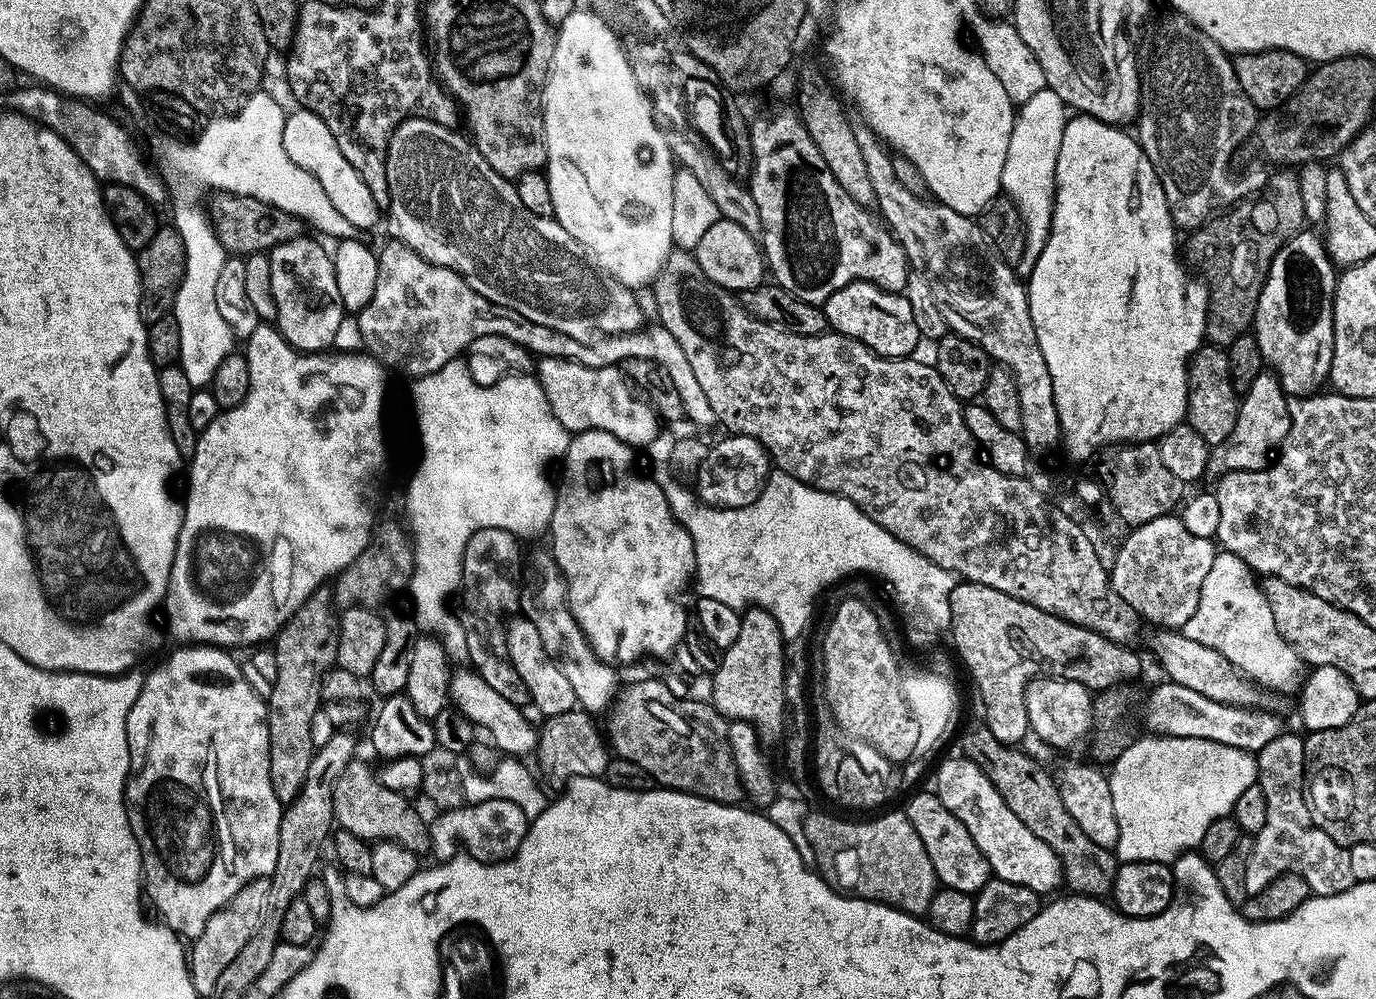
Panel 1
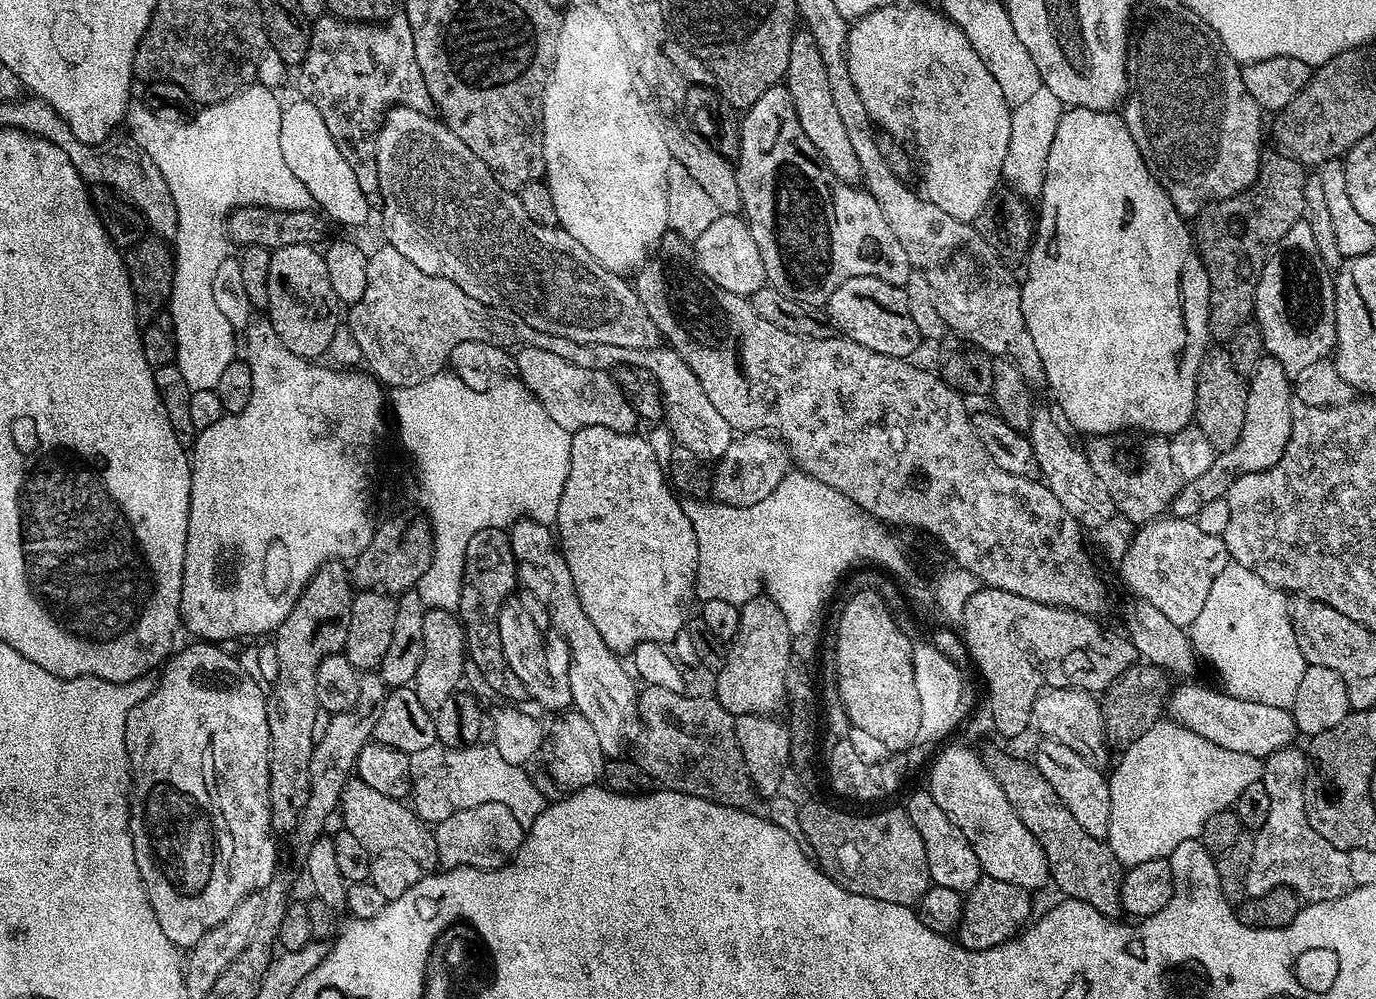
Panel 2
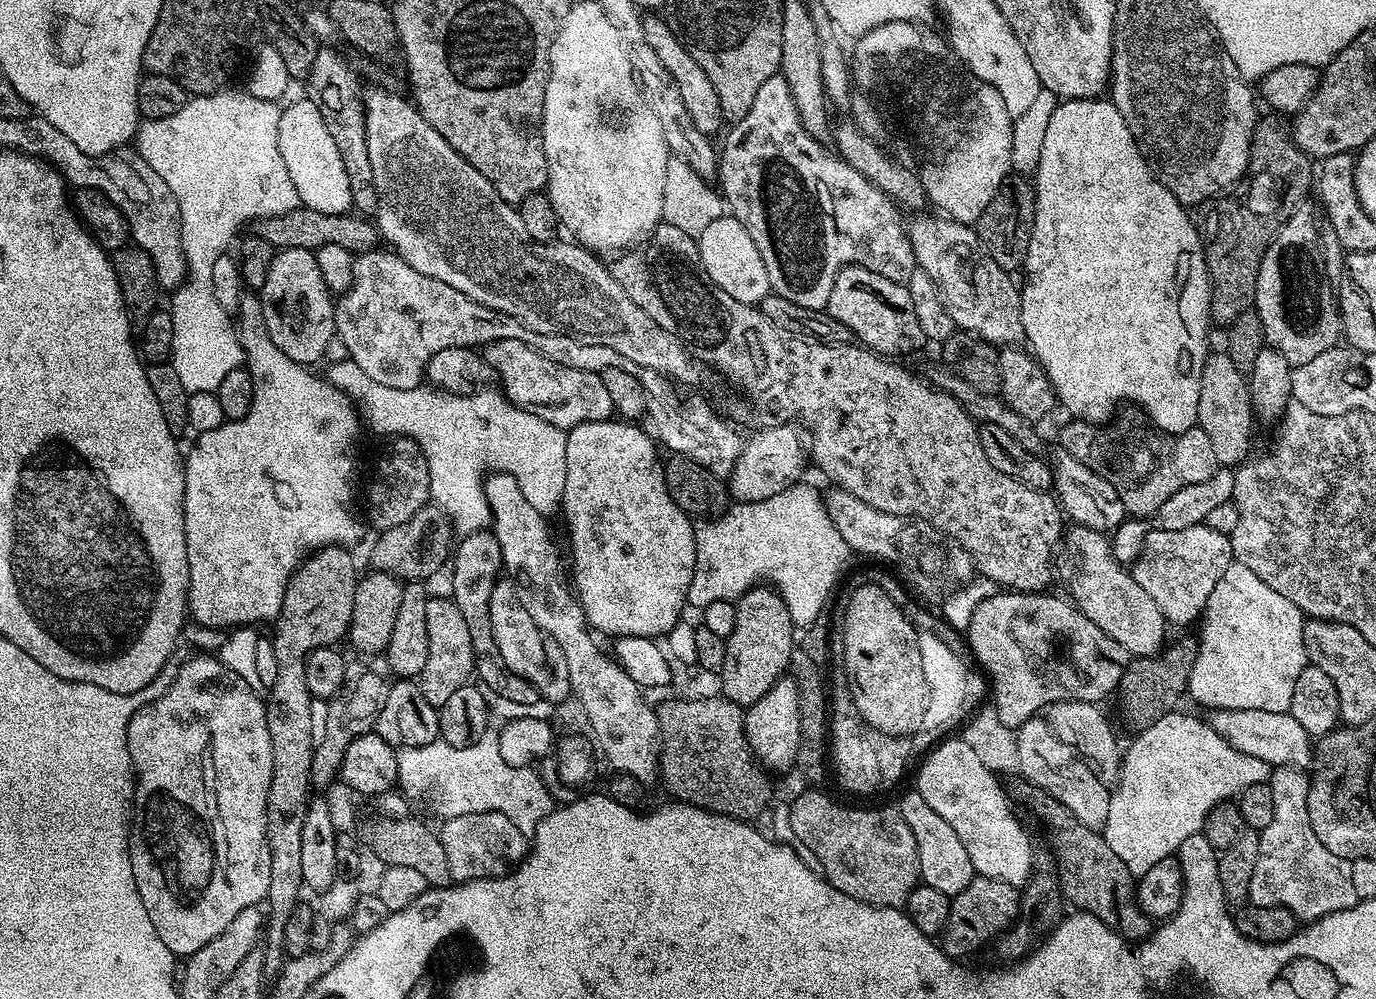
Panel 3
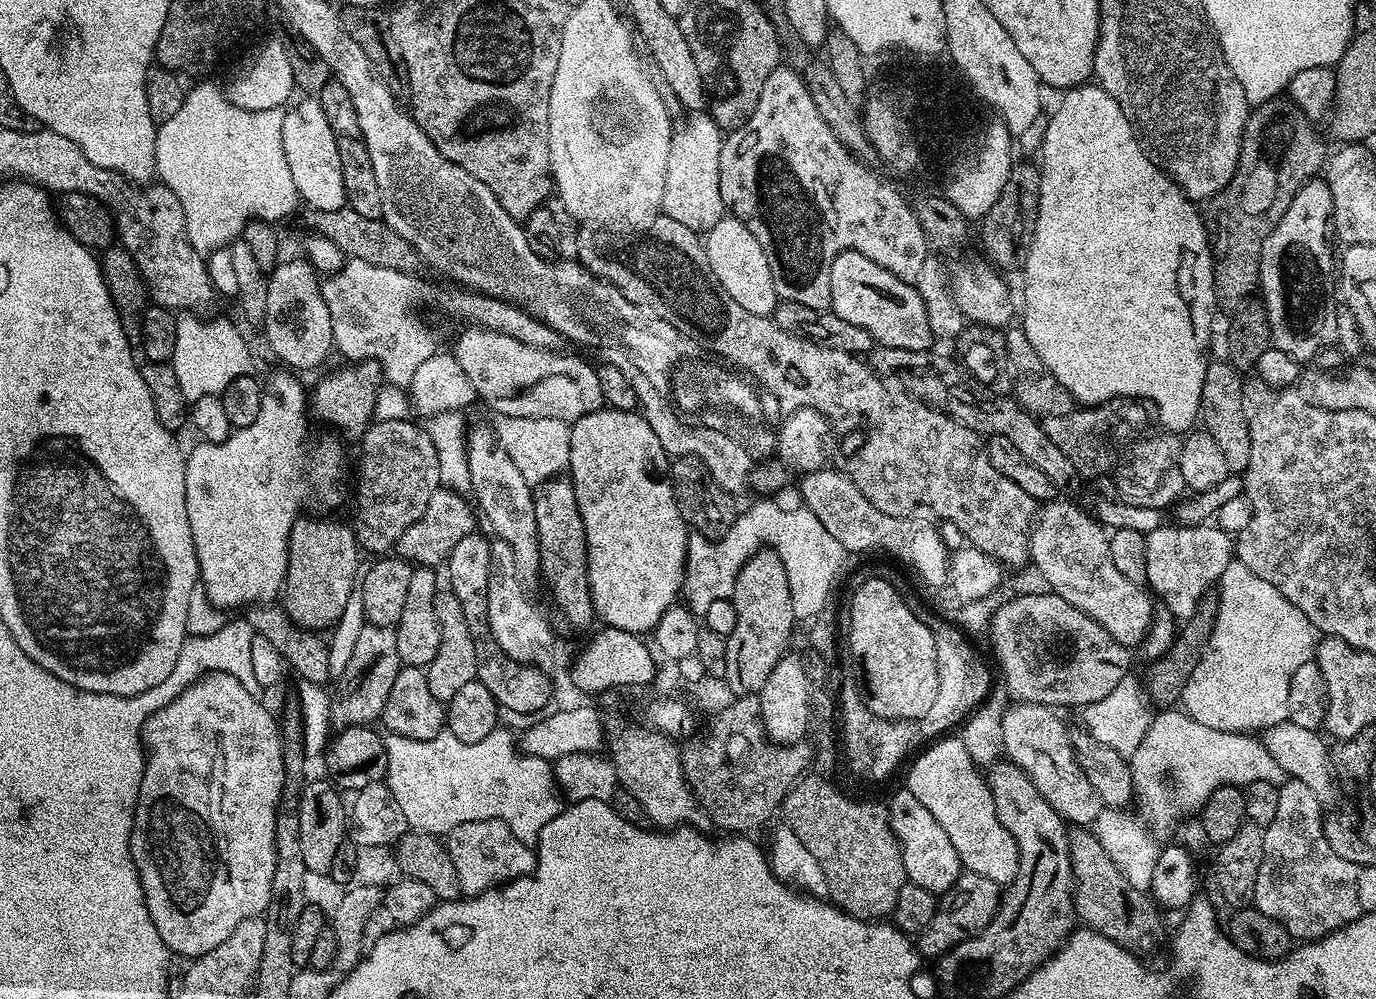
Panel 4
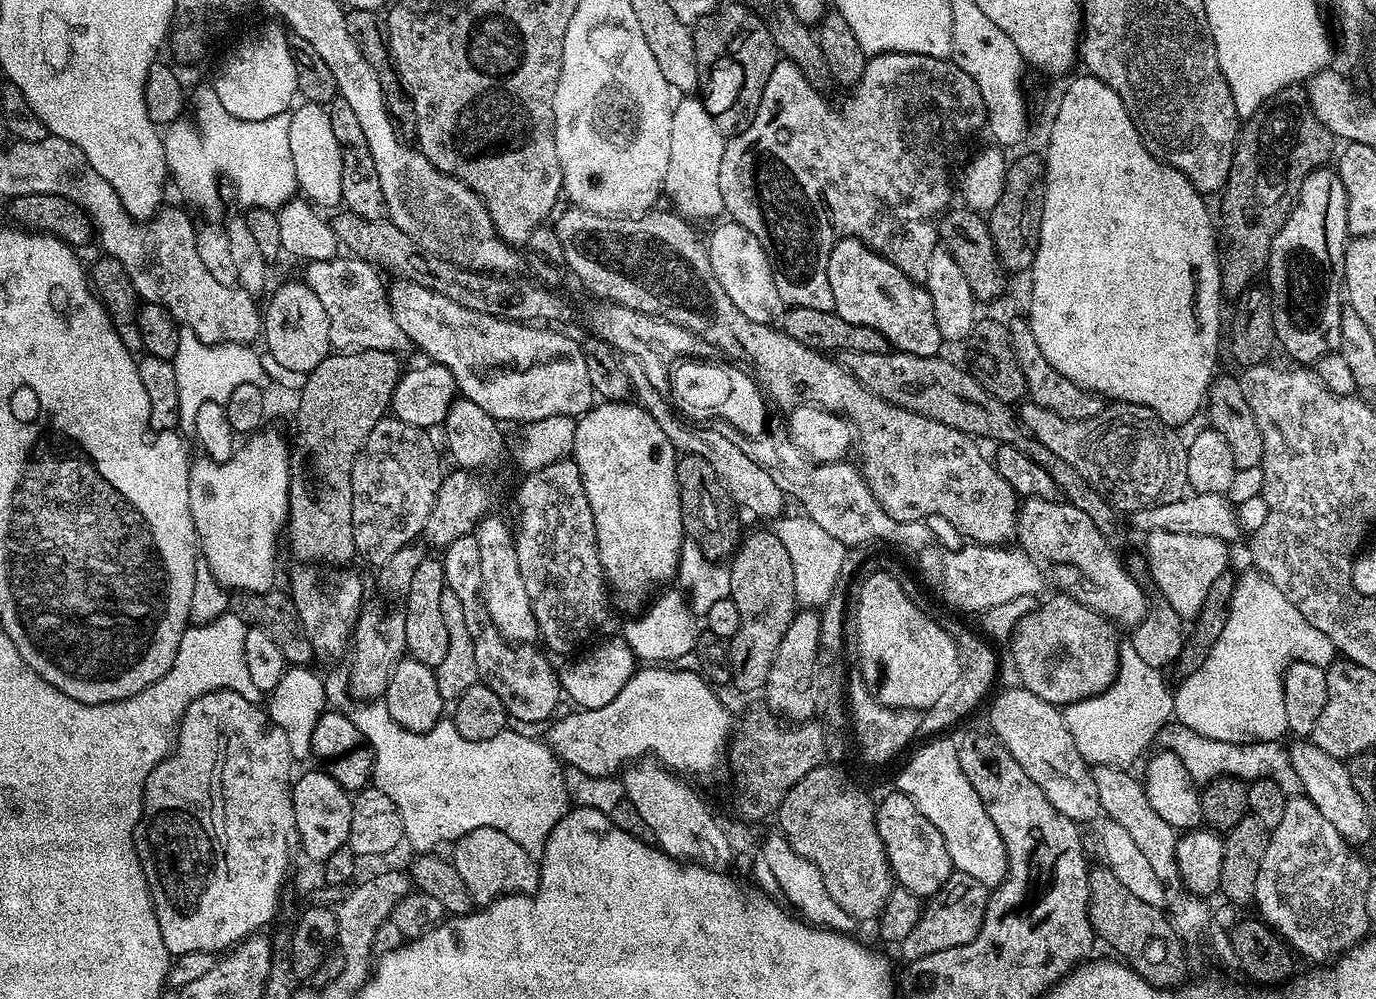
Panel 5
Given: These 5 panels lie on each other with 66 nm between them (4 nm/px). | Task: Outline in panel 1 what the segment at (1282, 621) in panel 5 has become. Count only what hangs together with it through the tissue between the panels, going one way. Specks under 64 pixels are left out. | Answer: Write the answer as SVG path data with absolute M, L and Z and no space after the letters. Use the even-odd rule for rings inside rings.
M1227 550L1217 551L1214 566L1210 566L1206 582L1202 582L1198 610L1190 614L1190 622L1184 624L1182 631L1186 638L1218 650L1245 677L1261 676L1272 688L1292 688L1302 680L1301 658L1278 634L1274 614L1270 614L1264 591L1255 579L1245 560Z

